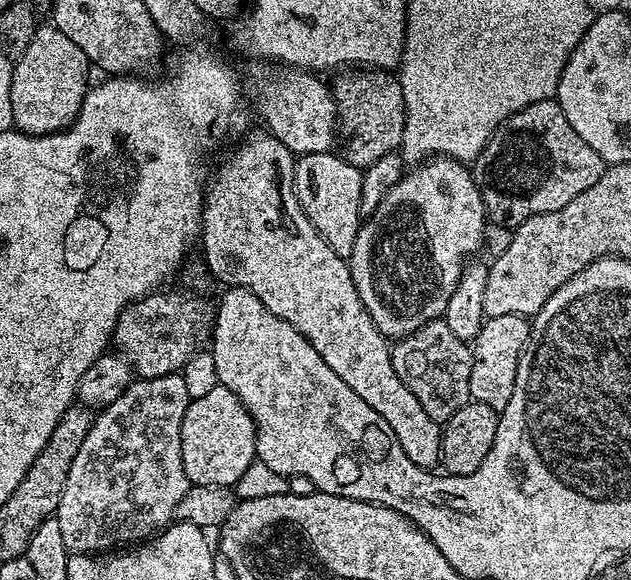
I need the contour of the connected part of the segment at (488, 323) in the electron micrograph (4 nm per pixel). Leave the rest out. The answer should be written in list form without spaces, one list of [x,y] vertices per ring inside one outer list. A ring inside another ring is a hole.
[[[524,315],[489,317],[483,322],[478,336],[472,340],[472,373],[470,374],[470,397],[483,402],[497,412],[508,405],[512,397],[512,385],[516,385],[516,369],[530,339],[531,320]]]

